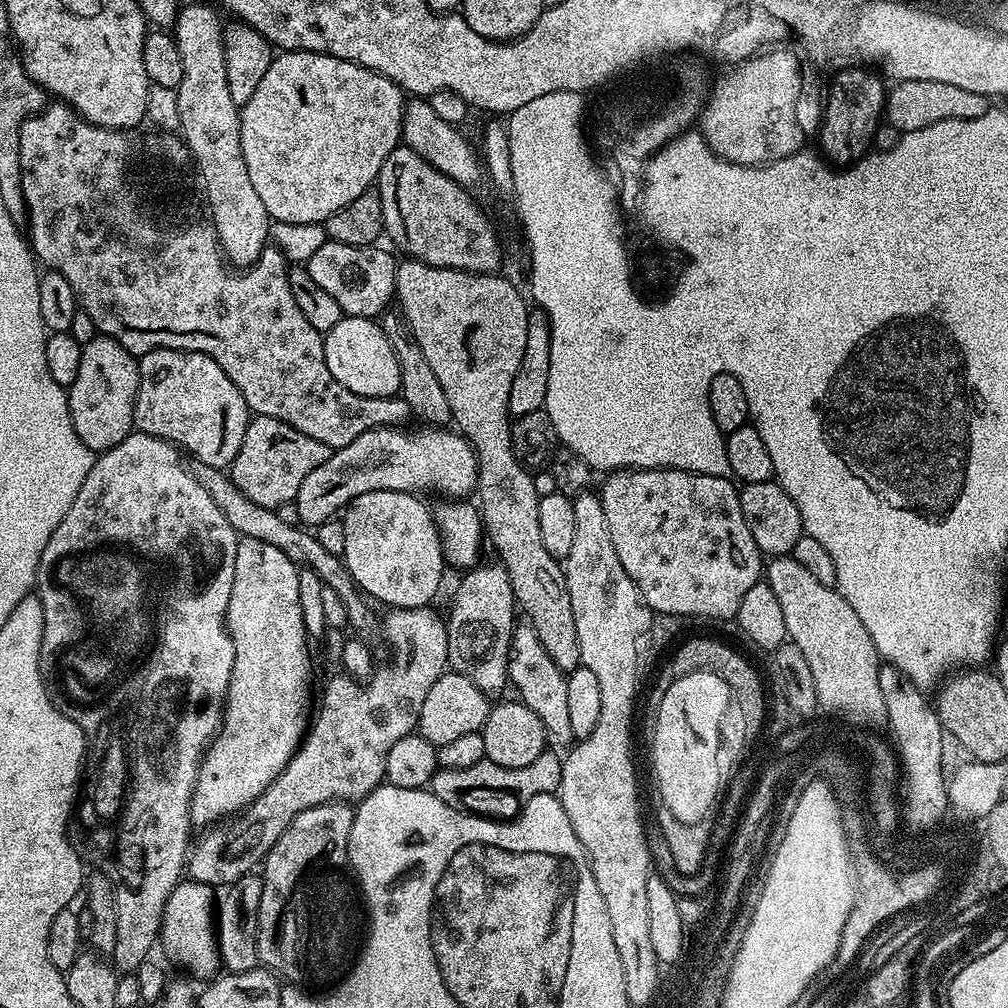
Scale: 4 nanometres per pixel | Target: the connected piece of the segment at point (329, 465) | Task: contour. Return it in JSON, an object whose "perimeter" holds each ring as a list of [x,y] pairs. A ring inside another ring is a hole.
{"perimeter":[[[397,426],[366,430],[366,434],[358,434],[350,446],[335,449],[322,466],[314,466],[314,470],[302,478],[294,501],[297,521],[308,528],[318,527],[333,519],[359,494],[371,490],[436,492],[452,500],[475,493],[479,466],[471,444],[459,431],[444,426],[416,427],[420,428]]]}

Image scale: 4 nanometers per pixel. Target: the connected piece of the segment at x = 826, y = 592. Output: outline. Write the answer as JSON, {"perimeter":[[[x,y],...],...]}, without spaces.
{"perimeter":[[[790,554],[787,556],[777,556],[769,559],[766,564],[766,583],[770,586],[770,590],[774,590],[775,596],[778,598],[779,604],[782,605],[782,614],[786,617],[786,630],[788,631],[788,640],[798,646],[798,650],[802,650],[802,654],[806,654],[806,662],[810,662],[810,671],[813,672],[815,694],[820,699],[821,709],[837,712],[840,716],[849,716],[851,723],[856,726],[880,726],[888,719],[886,714],[886,702],[882,702],[882,690],[878,686],[878,674],[880,673],[880,665],[882,657],[876,651],[874,642],[870,638],[870,634],[866,634],[866,626],[862,626],[862,618],[858,618],[858,614],[854,614],[854,610],[850,610],[848,603],[841,598],[839,592],[835,588],[827,588],[822,586],[822,582],[818,582],[818,578],[814,578],[814,574],[810,574],[805,568],[794,559]]]}

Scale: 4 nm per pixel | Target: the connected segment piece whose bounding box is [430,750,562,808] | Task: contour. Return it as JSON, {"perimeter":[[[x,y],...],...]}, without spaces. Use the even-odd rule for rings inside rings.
{"perimeter":[[[546,750],[541,756],[534,758],[534,762],[530,762],[530,766],[522,766],[521,768],[498,766],[489,760],[478,762],[466,770],[437,767],[432,776],[430,791],[451,808],[460,808],[462,804],[460,800],[466,799],[468,792],[505,792],[508,796],[517,796],[517,801],[523,802],[538,794],[555,793],[560,787],[561,778],[561,757],[559,755],[556,757],[552,750]]]}

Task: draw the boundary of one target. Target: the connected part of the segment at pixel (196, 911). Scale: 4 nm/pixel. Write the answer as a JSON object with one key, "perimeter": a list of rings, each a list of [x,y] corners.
{"perimeter":[[[181,879],[164,907],[160,923],[159,947],[176,964],[185,968],[189,977],[208,982],[221,971],[220,946],[216,943],[213,889],[197,880]]]}

